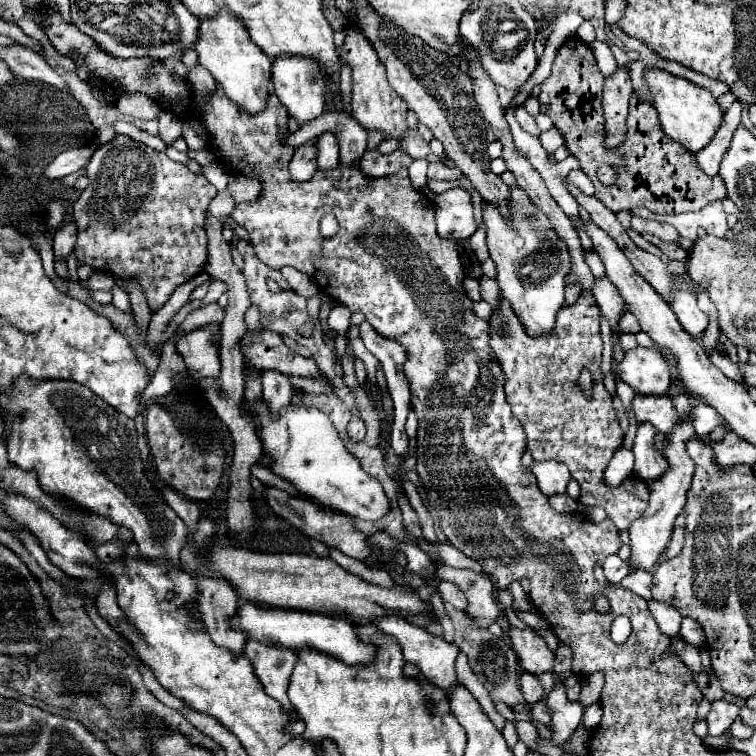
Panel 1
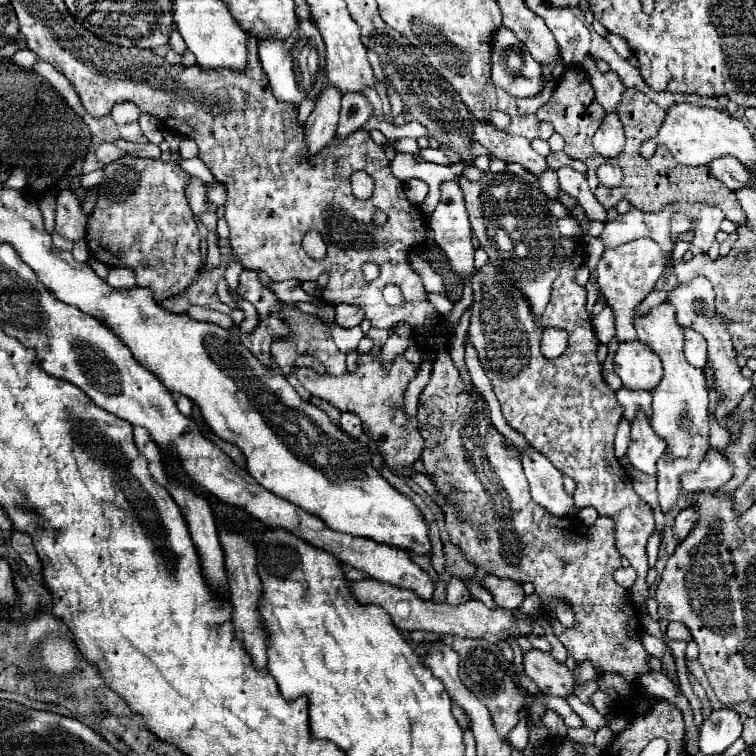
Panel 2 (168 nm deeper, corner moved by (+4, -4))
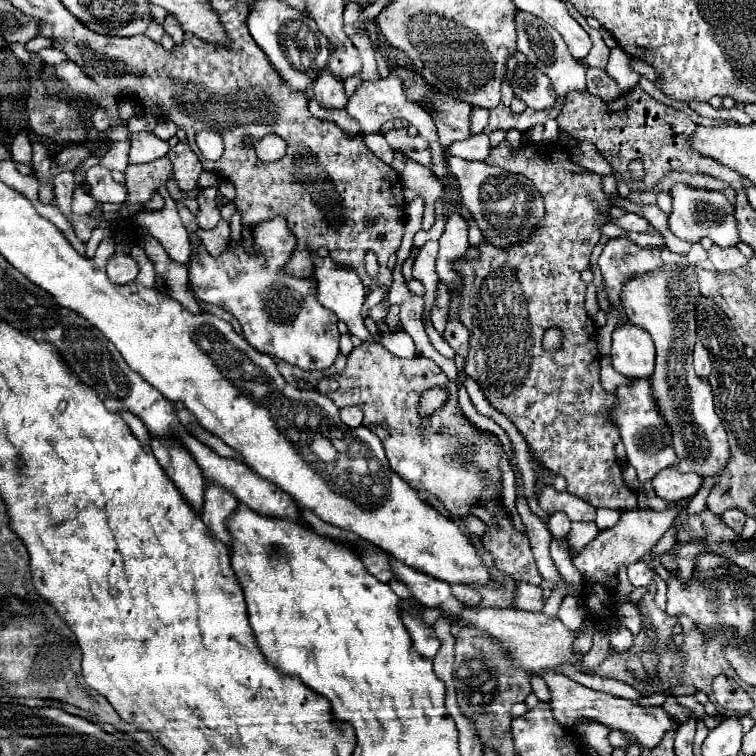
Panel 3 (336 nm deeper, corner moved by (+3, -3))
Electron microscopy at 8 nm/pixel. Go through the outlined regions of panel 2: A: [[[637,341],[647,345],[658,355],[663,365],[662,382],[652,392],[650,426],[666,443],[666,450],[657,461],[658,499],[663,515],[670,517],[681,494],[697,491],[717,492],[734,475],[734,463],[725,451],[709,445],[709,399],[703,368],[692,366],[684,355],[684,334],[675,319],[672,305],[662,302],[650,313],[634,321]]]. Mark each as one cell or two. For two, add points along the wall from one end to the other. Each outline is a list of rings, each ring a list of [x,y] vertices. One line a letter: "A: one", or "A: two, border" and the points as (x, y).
A: two, border (709, 448), (700, 459), (697, 468), (686, 472), (680, 478), (680, 486), (684, 492)

